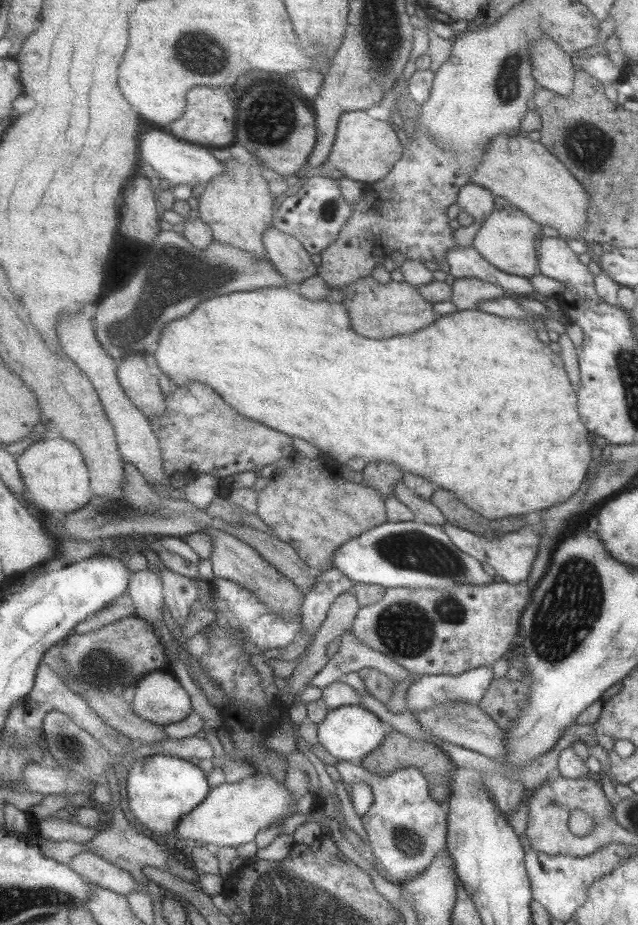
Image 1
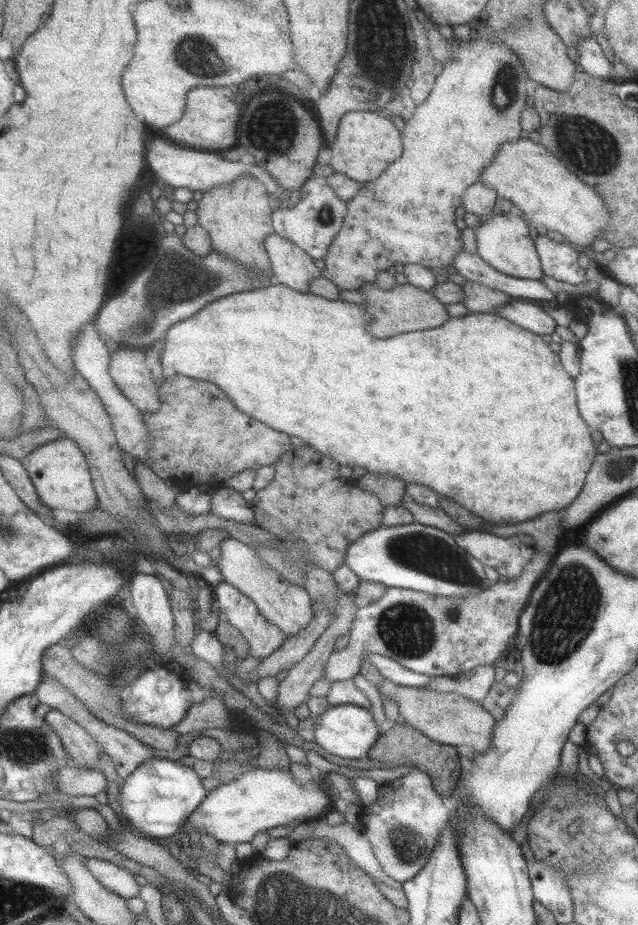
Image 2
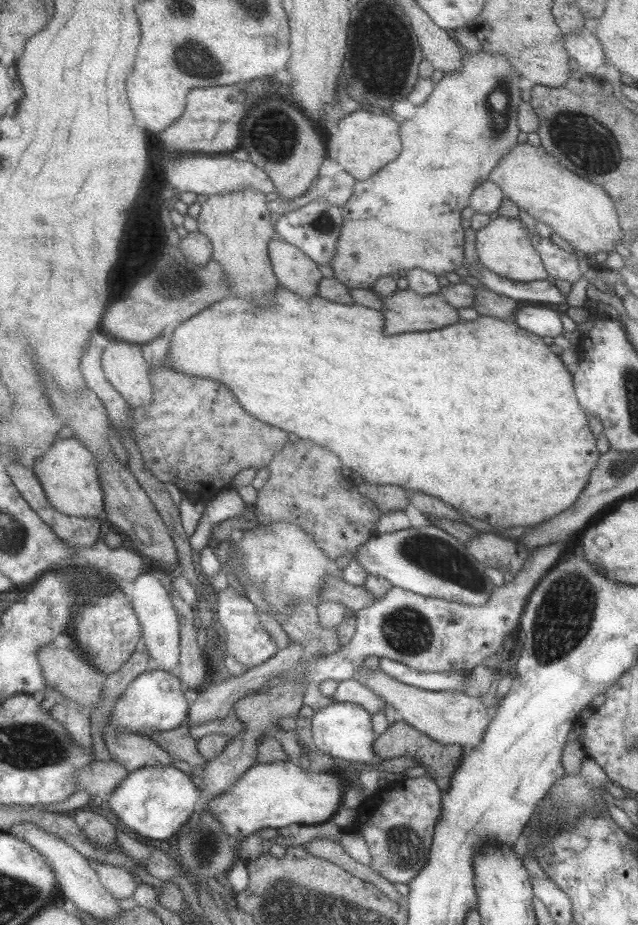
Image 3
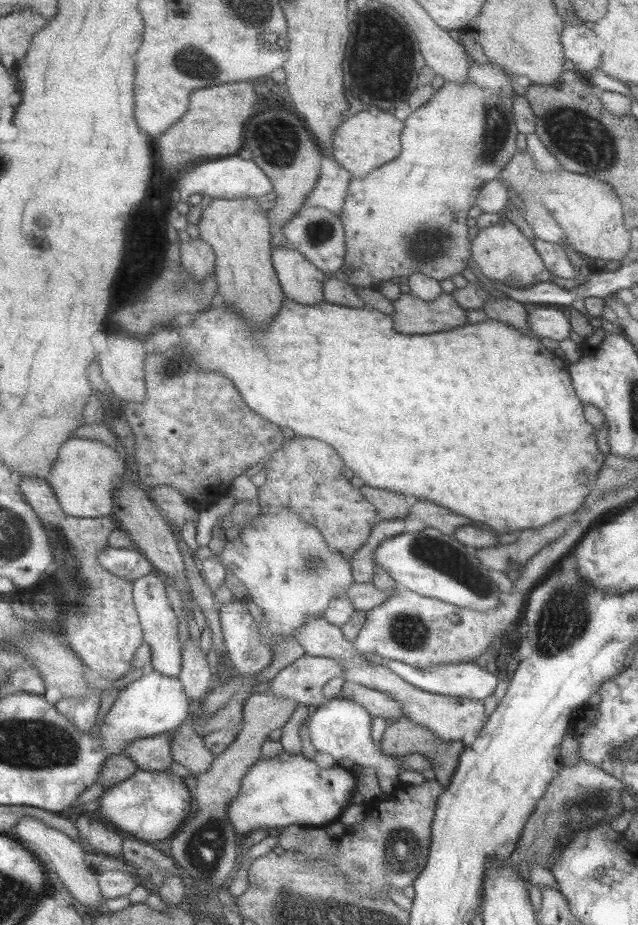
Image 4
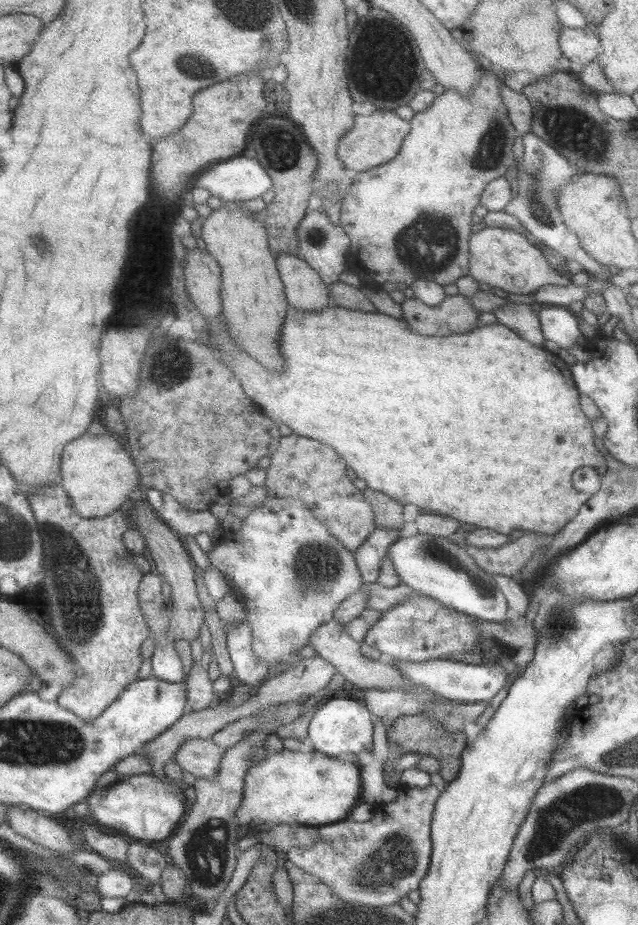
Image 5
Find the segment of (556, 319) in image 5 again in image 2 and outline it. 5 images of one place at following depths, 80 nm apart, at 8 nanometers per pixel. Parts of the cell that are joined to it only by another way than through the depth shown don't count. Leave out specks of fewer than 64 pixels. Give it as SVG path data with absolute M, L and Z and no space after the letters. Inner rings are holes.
M513 299L503 304L503 307L495 307L494 313L538 335L551 334L556 326L555 321L540 310L539 306L526 300Z

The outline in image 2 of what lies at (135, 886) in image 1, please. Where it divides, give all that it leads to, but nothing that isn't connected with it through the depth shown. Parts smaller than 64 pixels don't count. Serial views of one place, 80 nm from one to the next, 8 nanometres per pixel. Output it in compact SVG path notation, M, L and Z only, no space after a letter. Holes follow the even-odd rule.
M79 857L78 860L86 866L90 875L107 890L122 896L124 899L138 894L140 884L136 881L135 875L127 869L98 858Z

